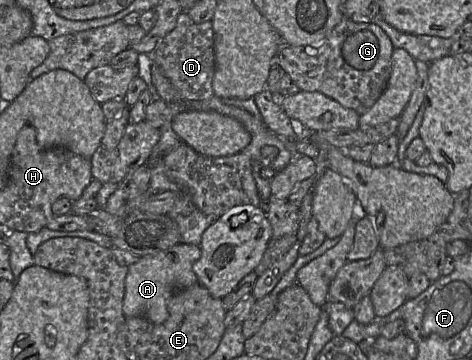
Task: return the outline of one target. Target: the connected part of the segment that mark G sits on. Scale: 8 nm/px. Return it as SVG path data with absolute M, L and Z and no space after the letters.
M344 16L343 19L337 24L331 32L318 44L310 44L306 46L291 46L283 45L280 51L277 53L277 63L282 67L282 69L291 77L293 82L299 87L300 90L310 91L310 92L321 92L329 98L337 101L342 106L356 111L359 115L366 113L379 99L379 97L385 91L388 81L392 71L392 53L394 51L394 46L387 36L387 34L375 23L356 23Z

